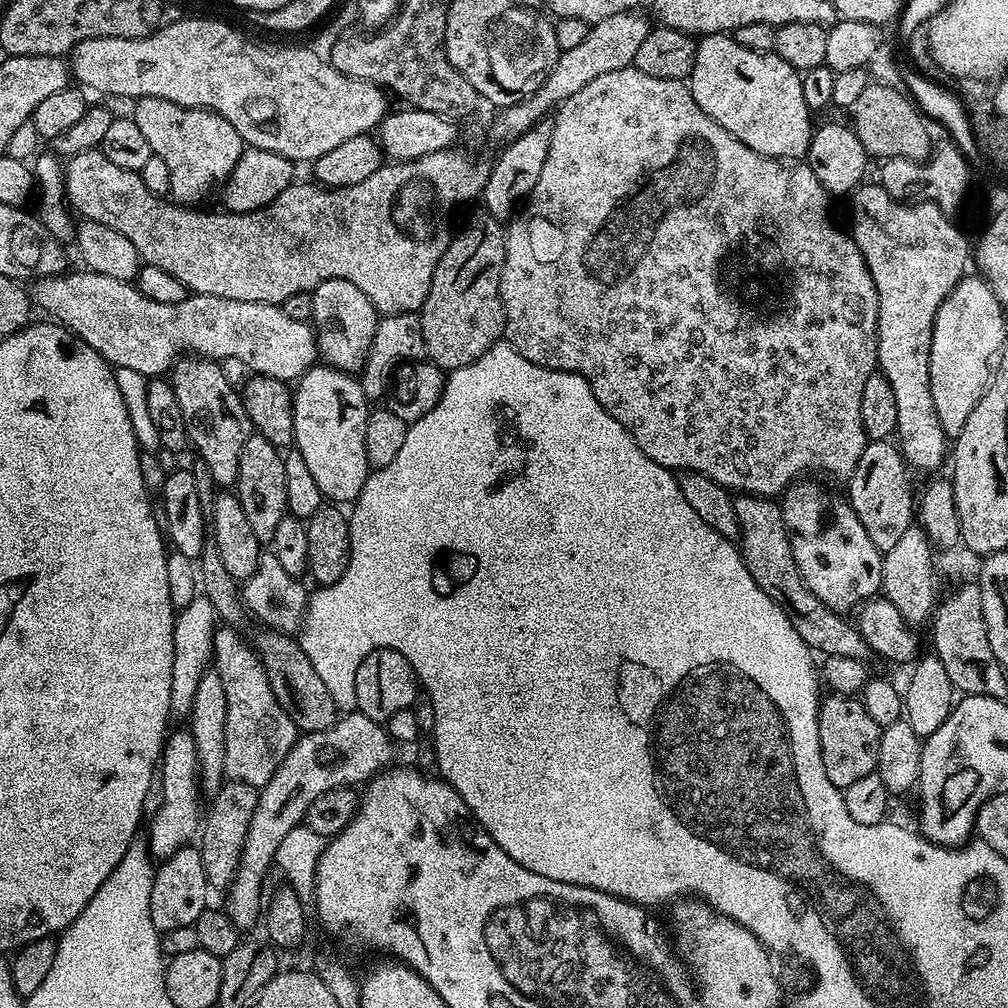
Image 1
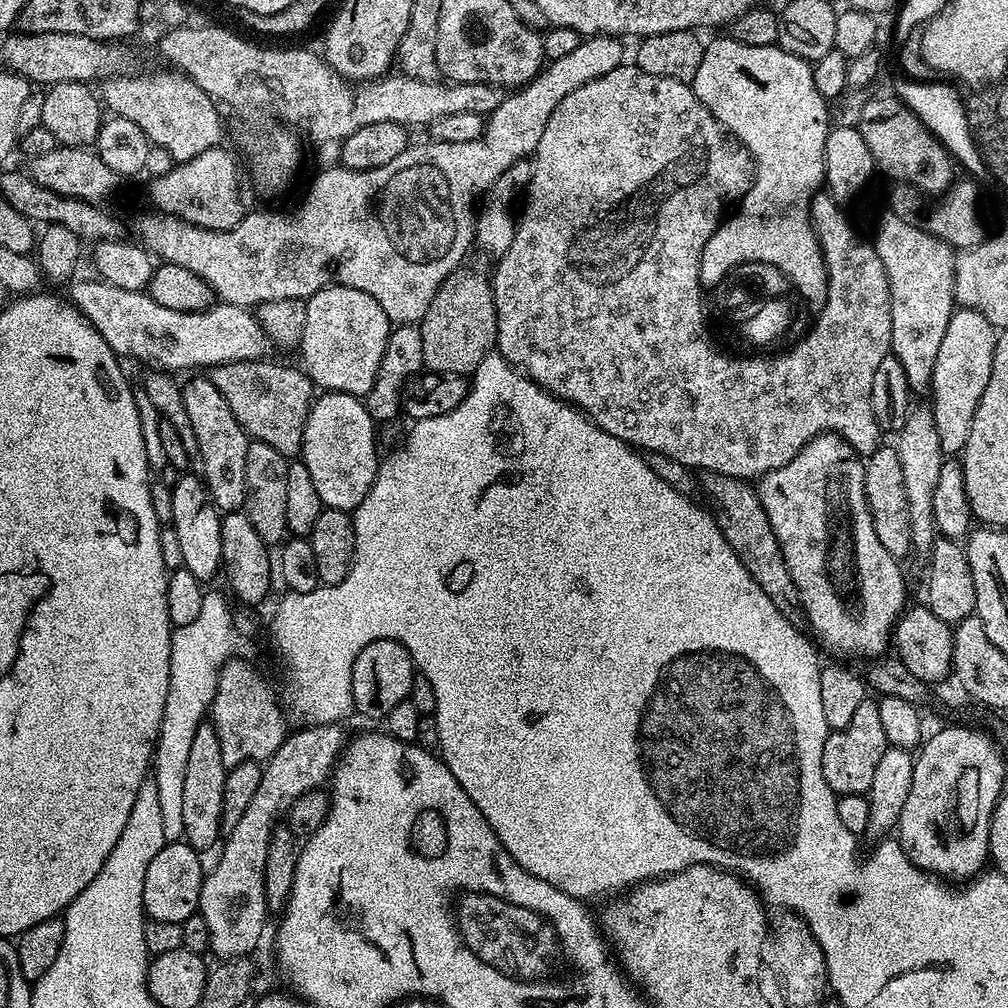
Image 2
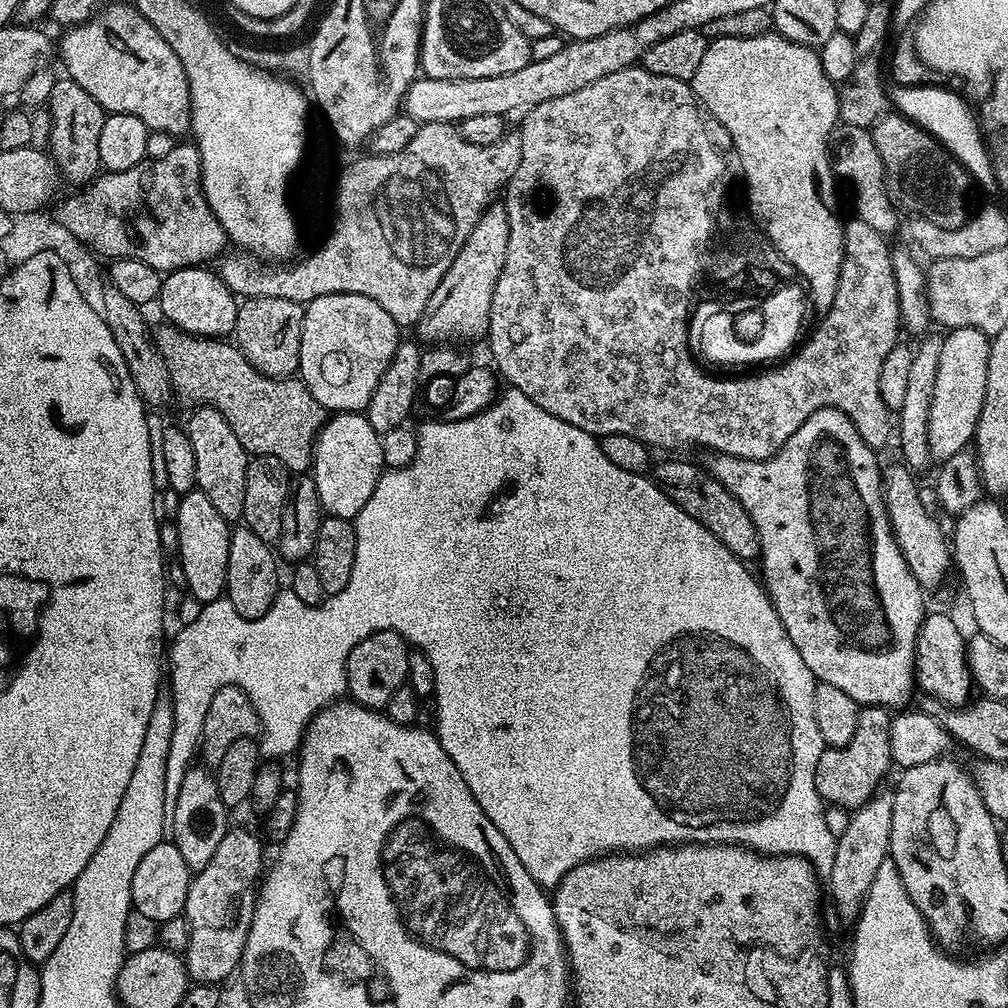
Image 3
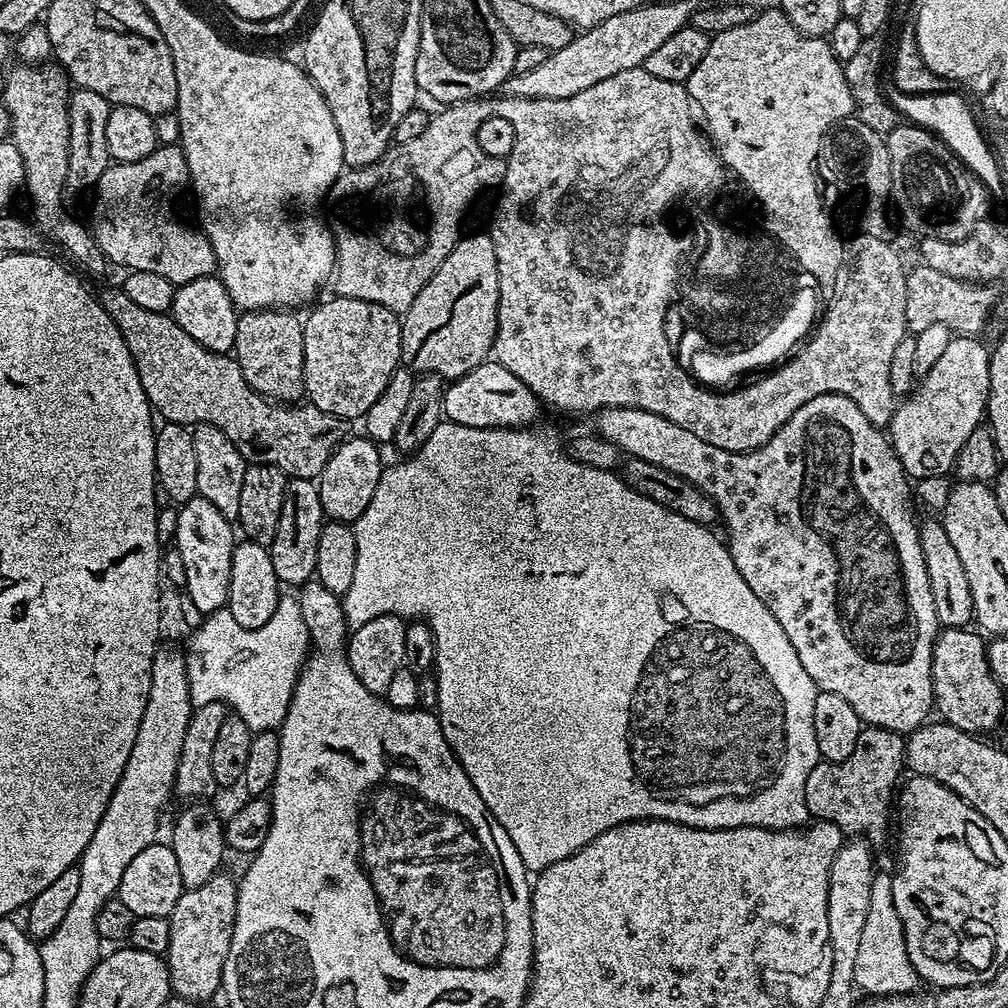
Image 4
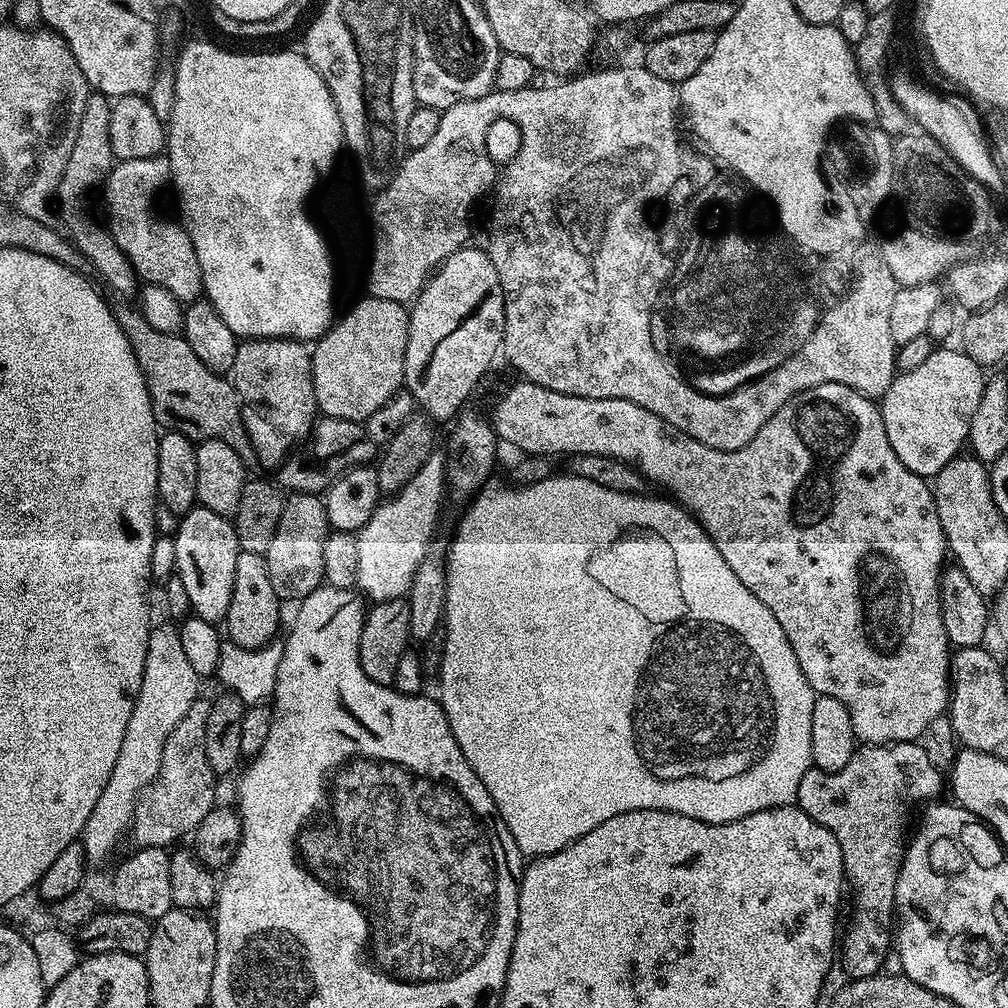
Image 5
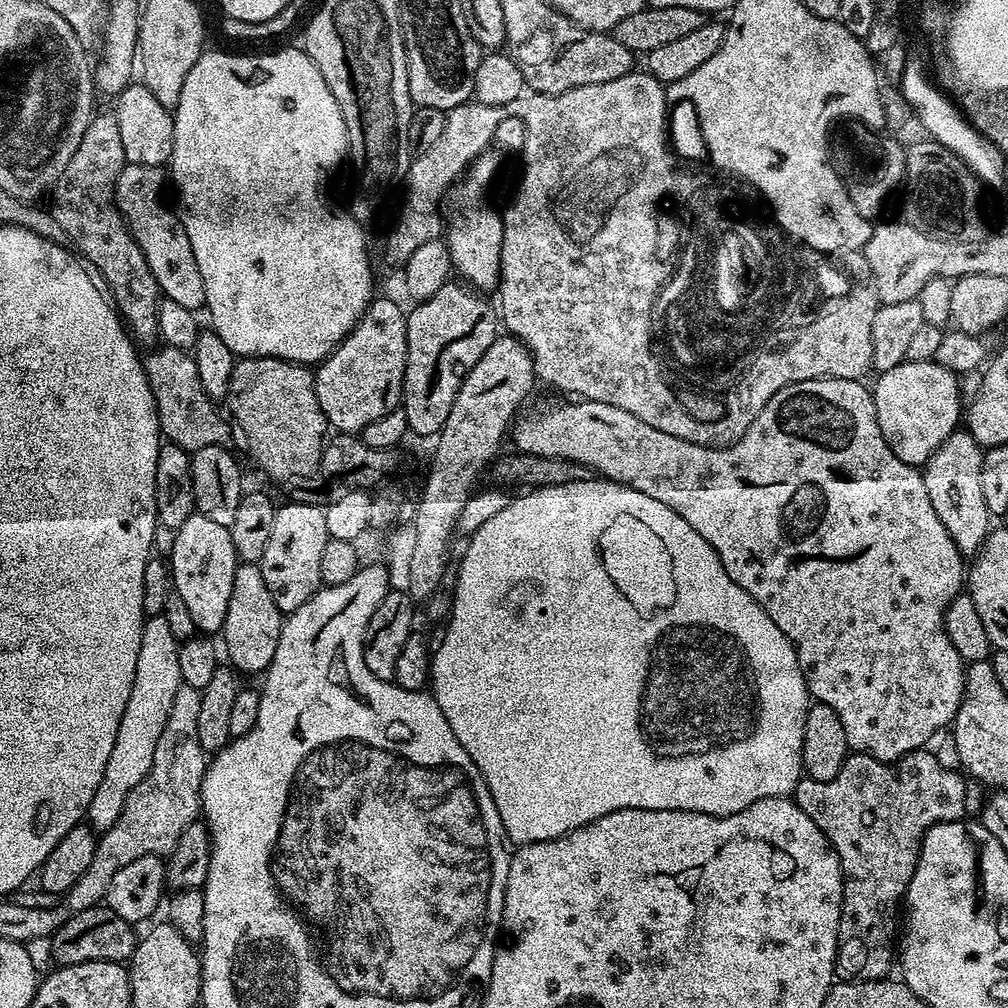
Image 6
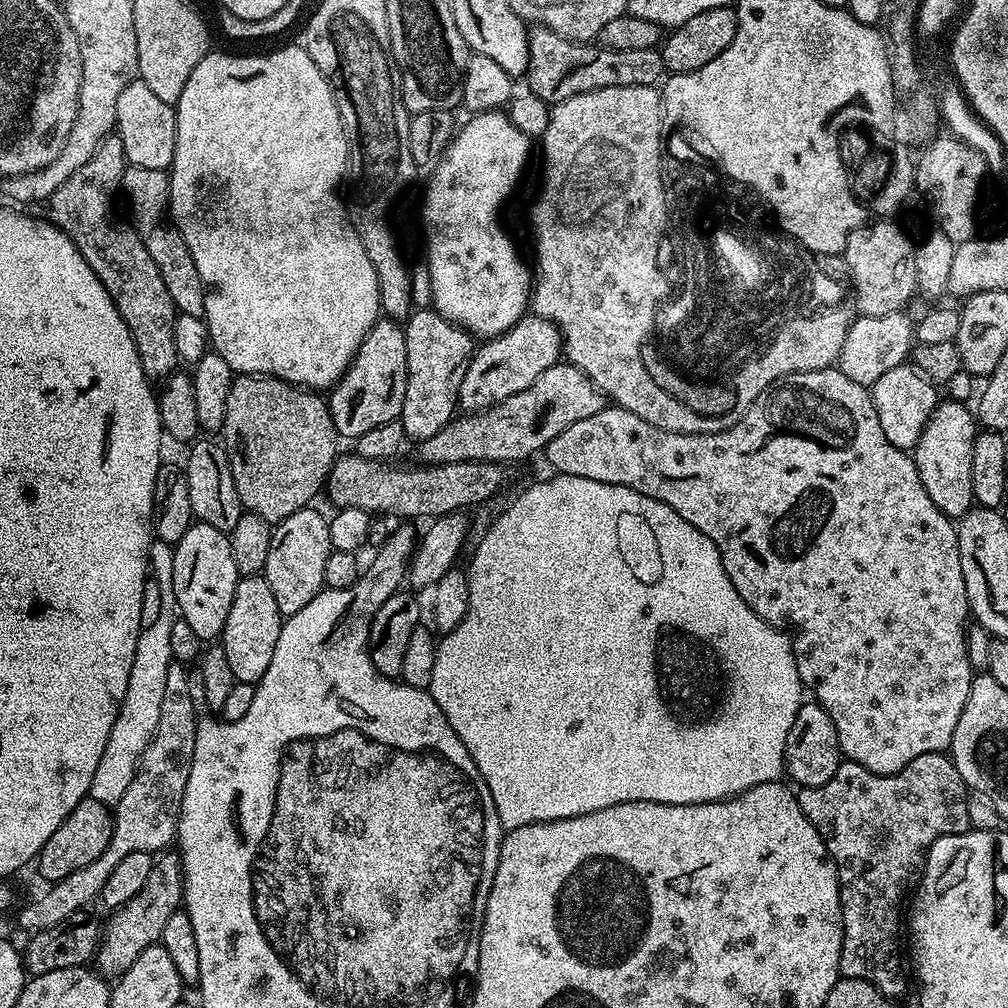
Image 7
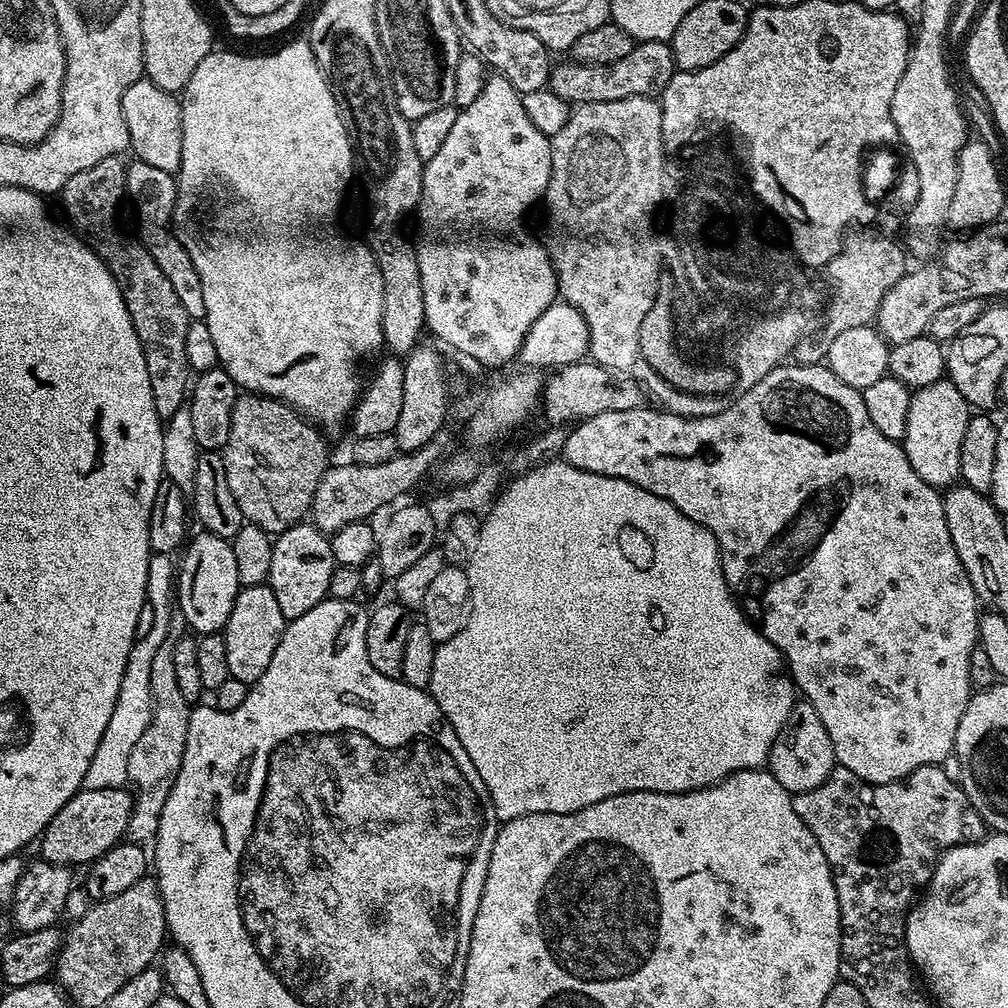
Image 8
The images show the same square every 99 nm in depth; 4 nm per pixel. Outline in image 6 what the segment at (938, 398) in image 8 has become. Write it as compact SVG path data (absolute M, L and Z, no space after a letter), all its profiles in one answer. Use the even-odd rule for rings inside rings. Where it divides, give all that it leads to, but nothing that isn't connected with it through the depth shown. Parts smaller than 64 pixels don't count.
M957 430L934 450L934 454L923 465L922 475L926 482L926 494L934 505L934 514L942 518L946 534L954 538L960 555L965 558L975 557L984 545L990 531L990 517L986 510L986 501L982 495L982 458L985 449L980 447L967 430Z

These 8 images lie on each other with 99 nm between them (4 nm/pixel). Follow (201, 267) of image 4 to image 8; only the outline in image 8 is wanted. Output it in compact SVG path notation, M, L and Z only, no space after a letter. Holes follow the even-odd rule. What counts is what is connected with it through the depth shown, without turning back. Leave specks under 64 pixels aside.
M133 159L131 163L124 170L124 196L127 203L128 200L132 203L136 224L140 227L138 239L146 246L154 262L158 262L158 270L162 270L162 274L170 278L170 286L174 286L174 294L178 294L178 302L182 302L189 321L203 320L206 314L206 301L202 298L202 278L198 278L198 270L194 270L194 262L186 246L170 223L172 208L176 204L175 175L166 170L157 170L141 160Z

